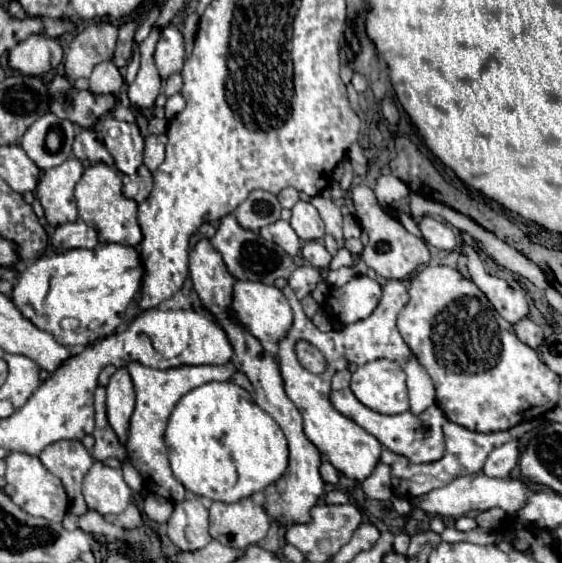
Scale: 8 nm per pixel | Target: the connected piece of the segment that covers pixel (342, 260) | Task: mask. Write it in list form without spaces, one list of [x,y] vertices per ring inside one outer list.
[[[342,248],[342,250],[338,250],[338,254],[332,258],[330,270],[336,270],[336,268],[340,268],[340,266],[350,266],[350,262],[352,262],[352,254],[350,254],[346,248]]]

